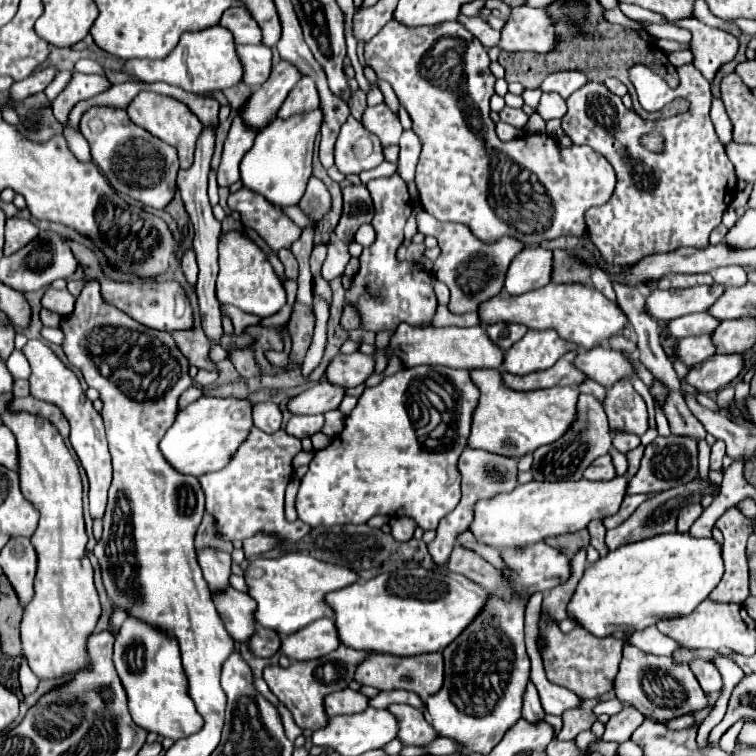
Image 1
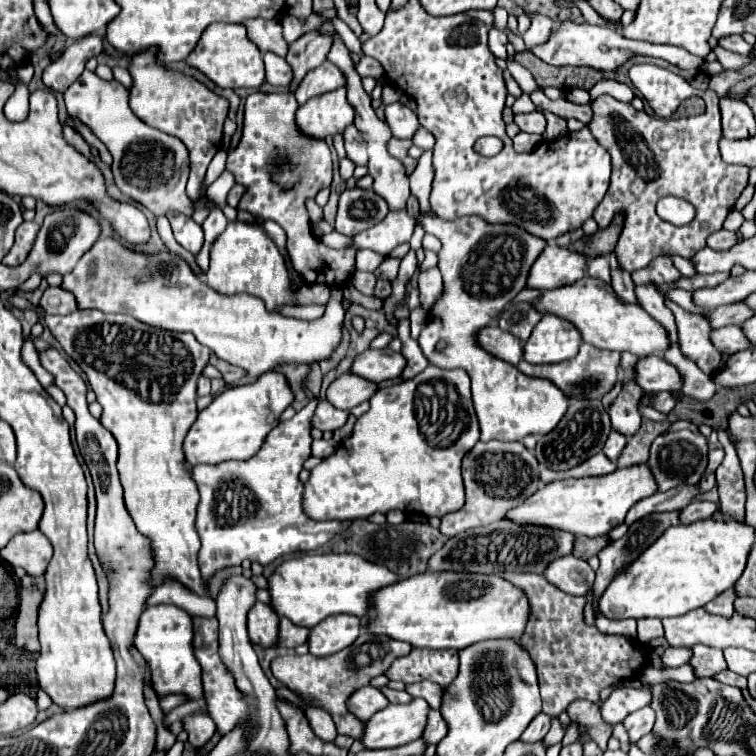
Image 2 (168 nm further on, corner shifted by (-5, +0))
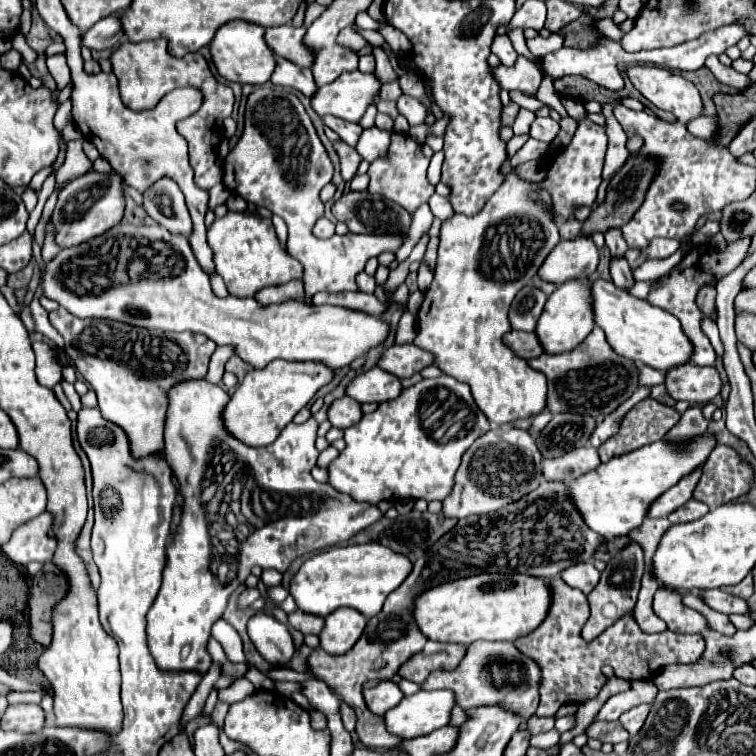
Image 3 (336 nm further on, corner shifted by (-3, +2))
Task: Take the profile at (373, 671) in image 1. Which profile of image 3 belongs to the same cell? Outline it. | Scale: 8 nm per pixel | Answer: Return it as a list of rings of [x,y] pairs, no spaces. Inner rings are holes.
[[[429,640],[425,644],[425,648],[413,656],[411,660],[407,660],[399,674],[407,680],[413,682],[425,682],[429,672],[433,670],[453,670],[457,668],[457,664],[463,660],[467,652],[467,646],[463,644],[437,644],[433,640]]]

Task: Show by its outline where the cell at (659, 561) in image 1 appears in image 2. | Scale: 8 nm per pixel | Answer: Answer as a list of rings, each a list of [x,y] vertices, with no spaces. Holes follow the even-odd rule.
[[[721,518],[667,528],[623,574],[611,580],[611,586],[599,596],[599,612],[611,620],[639,620],[681,616],[701,608],[741,578],[753,542],[755,530],[751,526],[723,522]]]

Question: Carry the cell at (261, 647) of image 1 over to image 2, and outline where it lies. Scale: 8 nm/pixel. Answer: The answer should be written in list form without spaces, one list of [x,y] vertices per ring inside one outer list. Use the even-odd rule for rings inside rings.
[[[281,618],[279,622],[279,638],[277,638],[277,646],[285,646],[285,648],[295,648],[299,644],[305,644],[309,636],[309,630],[291,624],[287,618]]]

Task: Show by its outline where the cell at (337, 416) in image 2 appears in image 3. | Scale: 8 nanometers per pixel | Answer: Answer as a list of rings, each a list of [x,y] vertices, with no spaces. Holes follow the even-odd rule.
[[[349,396],[335,400],[329,408],[329,422],[341,430],[357,424],[357,420],[361,420],[361,416],[363,416],[361,404]]]

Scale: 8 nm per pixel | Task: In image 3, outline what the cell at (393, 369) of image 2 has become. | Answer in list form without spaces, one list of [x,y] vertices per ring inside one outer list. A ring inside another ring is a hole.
[[[403,344],[403,346],[393,346],[385,350],[383,358],[379,360],[379,366],[395,376],[401,378],[411,378],[413,374],[421,372],[423,368],[435,364],[435,356],[425,352],[423,348],[417,348],[415,344]]]

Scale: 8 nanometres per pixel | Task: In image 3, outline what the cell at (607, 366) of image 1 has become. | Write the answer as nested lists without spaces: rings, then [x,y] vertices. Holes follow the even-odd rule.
[[[683,364],[667,372],[667,392],[675,400],[687,400],[705,404],[721,394],[721,374],[715,366],[697,366],[697,364]]]

